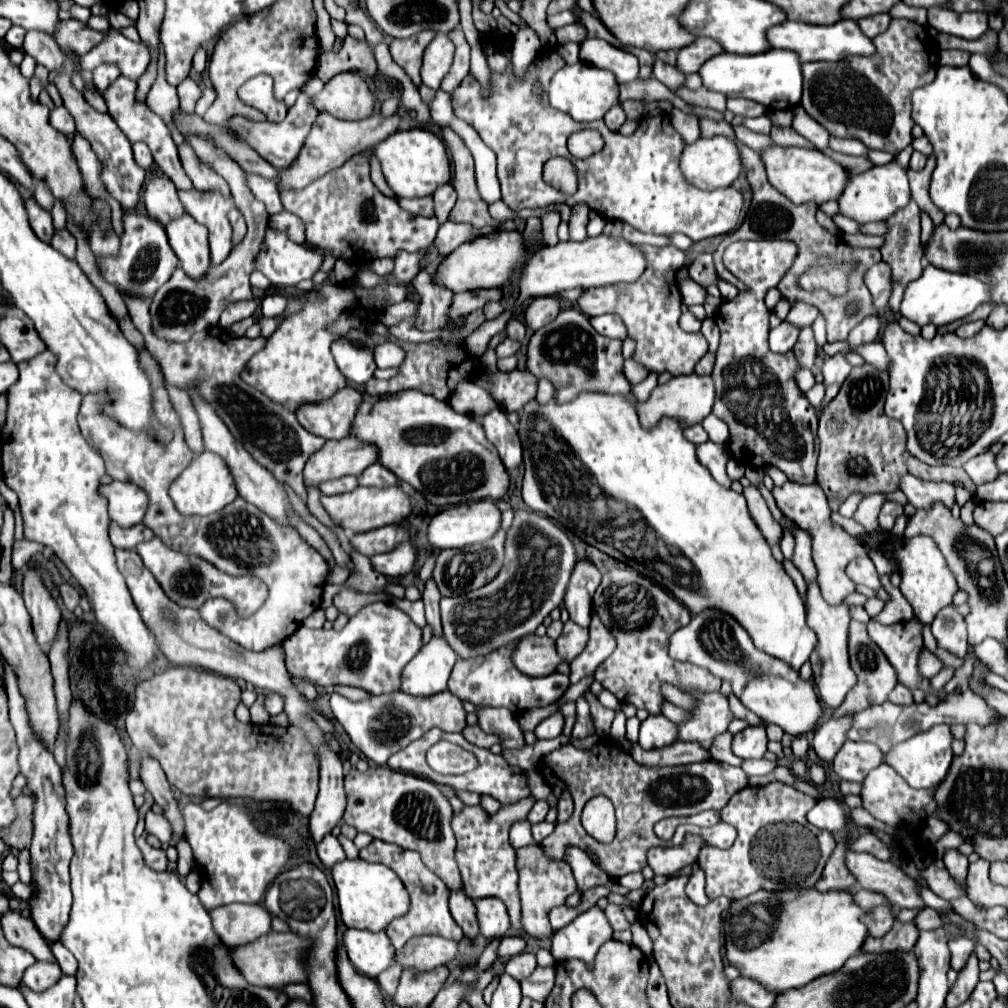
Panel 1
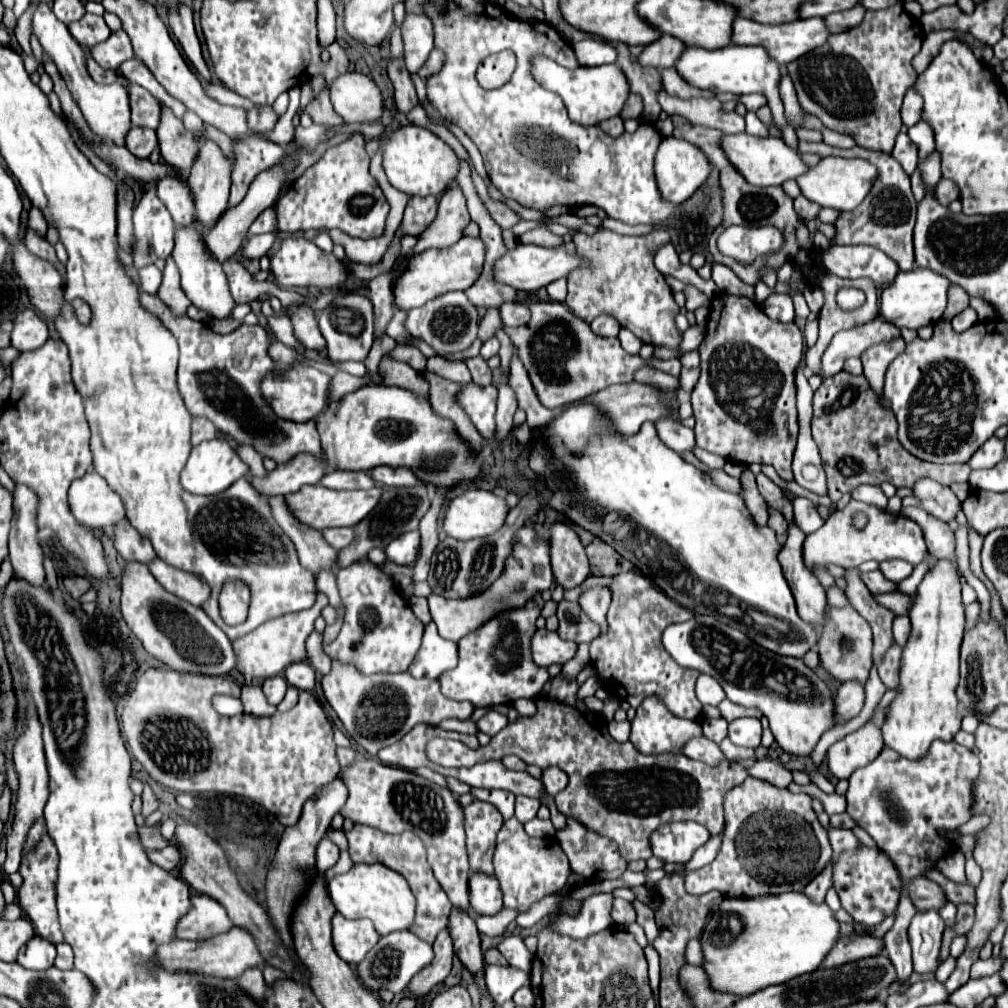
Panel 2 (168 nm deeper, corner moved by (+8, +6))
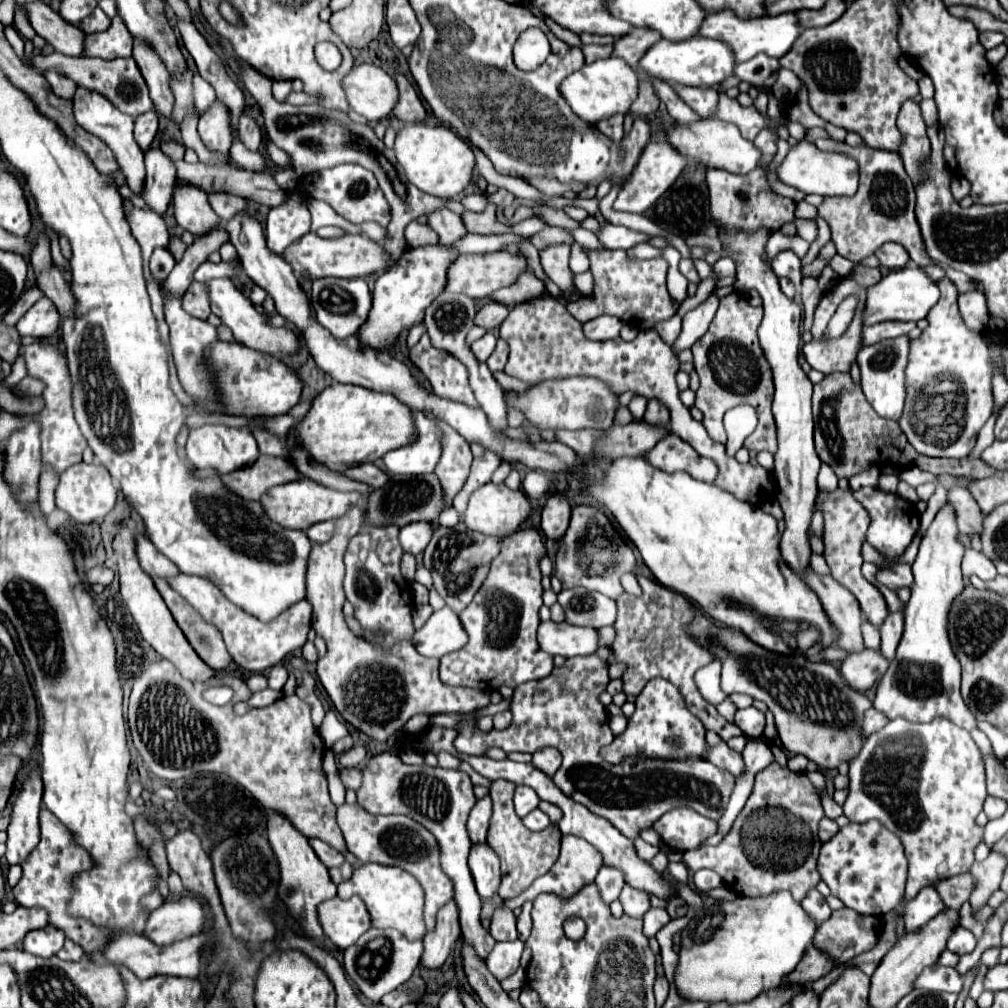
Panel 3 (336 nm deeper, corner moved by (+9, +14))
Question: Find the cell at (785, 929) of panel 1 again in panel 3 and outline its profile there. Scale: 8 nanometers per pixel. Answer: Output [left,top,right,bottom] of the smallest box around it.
[675,890,817,1002]

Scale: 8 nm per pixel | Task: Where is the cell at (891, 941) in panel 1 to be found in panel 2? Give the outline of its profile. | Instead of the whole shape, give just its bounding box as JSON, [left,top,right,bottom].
[824,936,884,966]

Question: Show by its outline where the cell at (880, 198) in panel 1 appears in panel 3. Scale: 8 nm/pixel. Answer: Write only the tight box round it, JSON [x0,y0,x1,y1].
[777,142,859,196]

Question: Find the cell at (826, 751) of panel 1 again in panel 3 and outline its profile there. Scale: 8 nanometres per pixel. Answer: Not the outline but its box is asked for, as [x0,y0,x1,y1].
[841,650,889,692]

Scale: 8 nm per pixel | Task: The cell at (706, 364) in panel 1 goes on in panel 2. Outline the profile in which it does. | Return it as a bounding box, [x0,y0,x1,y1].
[680,368,700,394]

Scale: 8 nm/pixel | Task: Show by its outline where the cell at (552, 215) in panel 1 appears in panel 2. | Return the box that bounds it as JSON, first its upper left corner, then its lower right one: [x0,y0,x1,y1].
[520,228,564,246]

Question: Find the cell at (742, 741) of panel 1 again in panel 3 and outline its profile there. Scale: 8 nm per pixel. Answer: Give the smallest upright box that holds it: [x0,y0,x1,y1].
[735,706,765,738]

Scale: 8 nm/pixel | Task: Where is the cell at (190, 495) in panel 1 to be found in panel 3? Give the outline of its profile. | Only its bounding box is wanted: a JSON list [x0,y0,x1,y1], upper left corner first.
[185,424,259,476]

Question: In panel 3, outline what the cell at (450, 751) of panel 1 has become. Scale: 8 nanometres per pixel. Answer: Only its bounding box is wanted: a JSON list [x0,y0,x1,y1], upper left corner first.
[453,654,735,840]

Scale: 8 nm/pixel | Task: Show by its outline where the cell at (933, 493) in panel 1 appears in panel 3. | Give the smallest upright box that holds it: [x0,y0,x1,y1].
[947,486,983,534]

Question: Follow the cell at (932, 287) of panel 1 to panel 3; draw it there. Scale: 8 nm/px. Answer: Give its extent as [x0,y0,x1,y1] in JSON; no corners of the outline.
[863,264,939,324]

